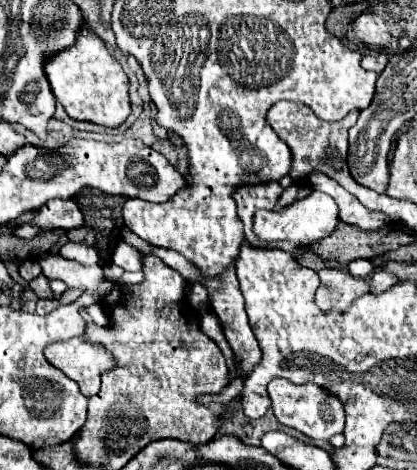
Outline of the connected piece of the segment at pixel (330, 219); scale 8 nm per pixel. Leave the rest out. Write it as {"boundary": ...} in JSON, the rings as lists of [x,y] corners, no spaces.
{"boundary":[[[313,192],[311,196],[293,202],[291,206],[279,210],[279,212],[267,212],[267,210],[259,210],[259,214],[255,214],[255,234],[261,240],[293,240],[293,242],[319,242],[321,238],[329,236],[335,226],[339,224],[339,208],[337,204],[323,192]]]}

